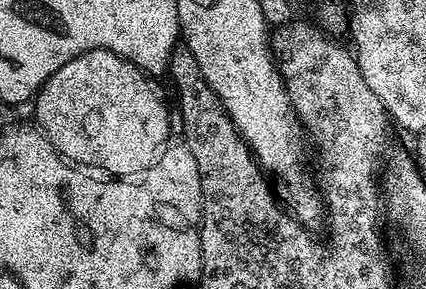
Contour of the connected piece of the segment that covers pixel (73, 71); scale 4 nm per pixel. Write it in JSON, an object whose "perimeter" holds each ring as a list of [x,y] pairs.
{"perimeter":[[[93,49],[57,70],[43,85],[33,100],[36,125],[54,148],[66,160],[77,166],[99,168],[115,178],[133,178],[142,175],[159,158],[159,152],[168,143],[171,118],[165,94],[152,75],[140,66],[109,52]]]}

